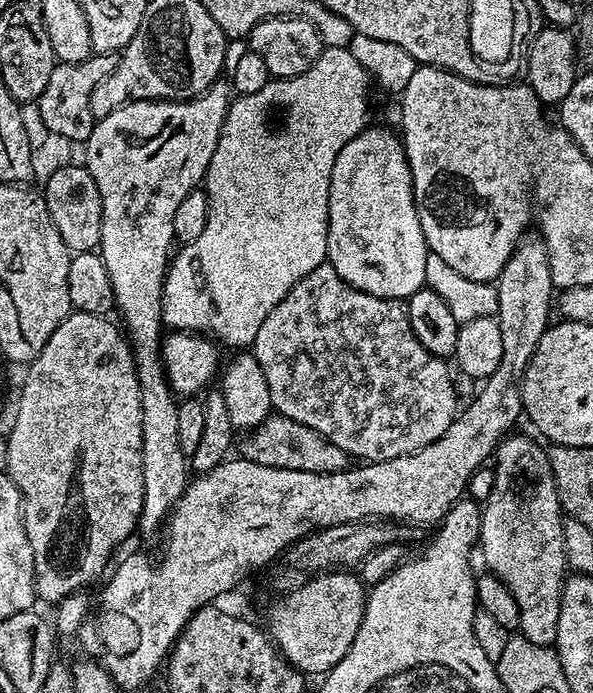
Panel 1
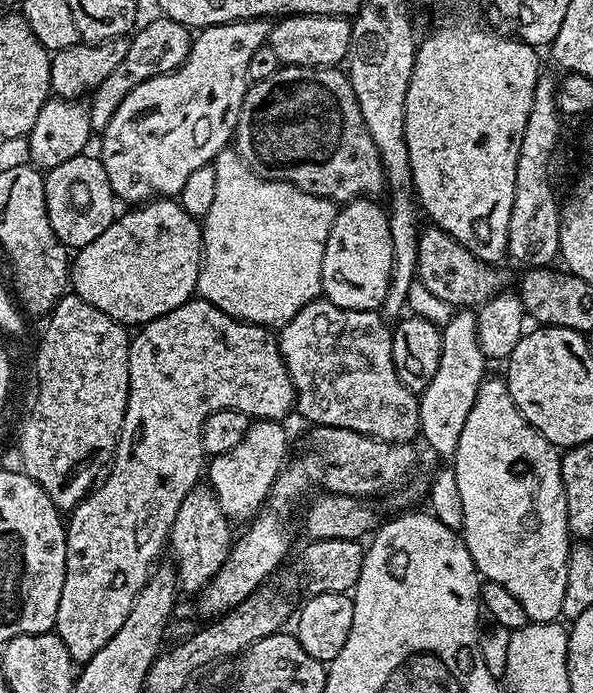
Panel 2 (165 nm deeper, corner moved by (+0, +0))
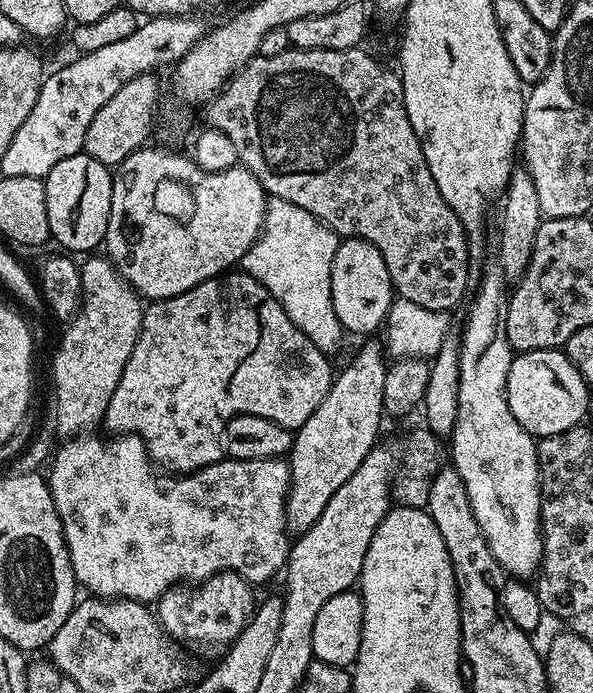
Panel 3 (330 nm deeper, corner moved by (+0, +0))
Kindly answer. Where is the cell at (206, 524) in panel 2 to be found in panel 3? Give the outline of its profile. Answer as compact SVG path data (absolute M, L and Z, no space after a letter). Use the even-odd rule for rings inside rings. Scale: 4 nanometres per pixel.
M219 572L195 586L169 588L155 601L154 611L164 633L177 644L189 649L201 648L204 652L211 648L224 650L235 642L238 634L242 634L248 619L256 611L258 596L252 592L255 592L253 585L236 572Z

